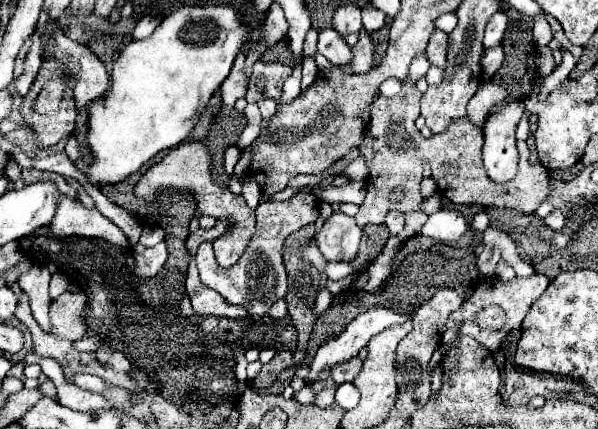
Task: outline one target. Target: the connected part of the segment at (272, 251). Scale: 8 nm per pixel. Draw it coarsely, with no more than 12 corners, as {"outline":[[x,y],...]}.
{"outline":[[299,192],[260,203],[258,231],[234,267],[200,245],[202,283],[250,315],[286,296],[284,241],[318,219]]}

